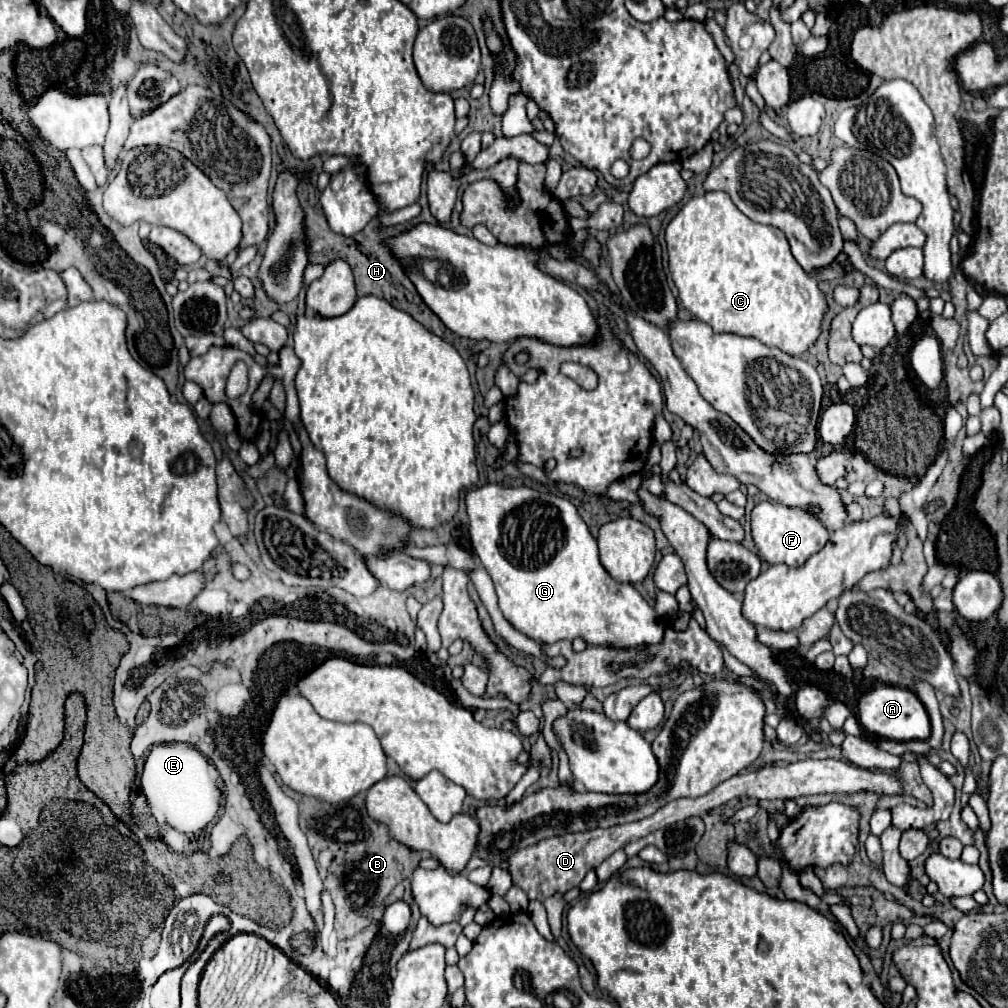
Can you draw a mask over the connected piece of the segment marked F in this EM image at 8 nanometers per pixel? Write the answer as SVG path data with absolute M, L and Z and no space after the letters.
M759 502L751 510L751 538L765 562L797 568L803 566L809 556L817 554L829 542L829 532L817 520L817 514L811 514L805 508L787 508L777 502Z

